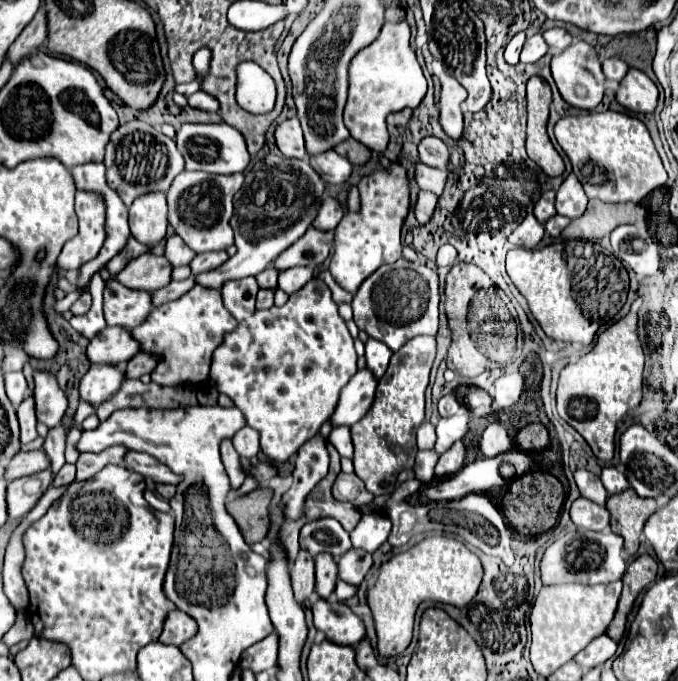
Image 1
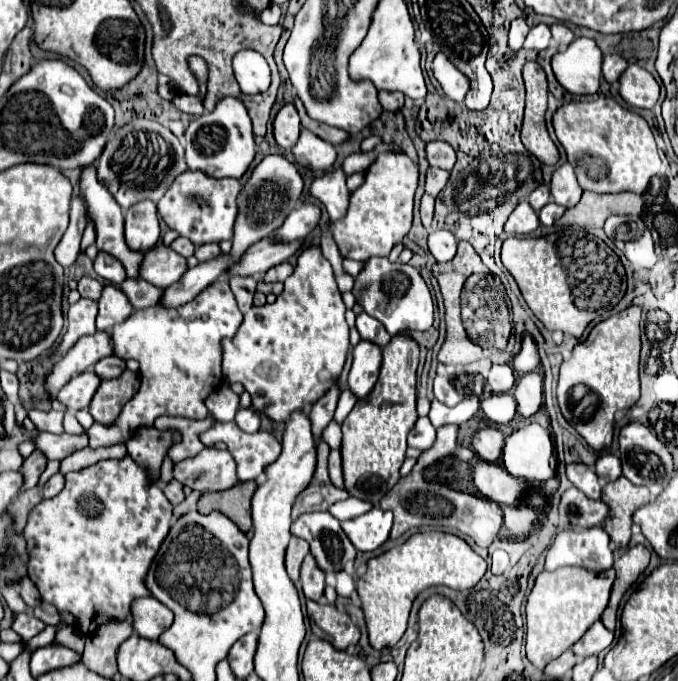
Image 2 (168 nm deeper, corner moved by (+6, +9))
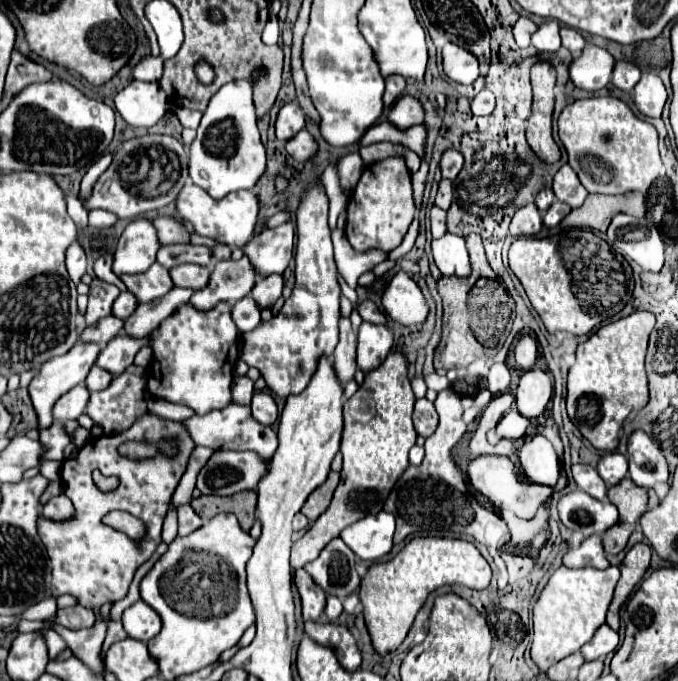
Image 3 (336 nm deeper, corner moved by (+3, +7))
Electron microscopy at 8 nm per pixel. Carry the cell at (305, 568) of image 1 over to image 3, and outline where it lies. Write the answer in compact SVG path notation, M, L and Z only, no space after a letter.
M394 351L372 373L366 375L362 387L344 403L344 431L340 441L340 453L344 455L342 479L334 491L330 509L314 521L314 525L292 545L290 565L300 569L314 561L326 541L340 535L340 531L366 515L382 511L382 505L408 467L408 451L416 443L416 431L412 425L416 397L408 379L408 363L404 353Z

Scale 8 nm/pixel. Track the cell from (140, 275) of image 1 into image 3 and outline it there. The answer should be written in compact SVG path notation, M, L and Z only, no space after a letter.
M186 263L186 265L174 265L170 269L170 277L176 287L190 287L190 289L198 291L198 289L206 287L210 271L206 267Z

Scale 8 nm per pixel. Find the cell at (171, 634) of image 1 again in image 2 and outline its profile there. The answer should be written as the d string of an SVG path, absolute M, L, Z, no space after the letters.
M143 597L131 603L131 619L137 635L155 641L167 627L171 627L173 613L157 599Z

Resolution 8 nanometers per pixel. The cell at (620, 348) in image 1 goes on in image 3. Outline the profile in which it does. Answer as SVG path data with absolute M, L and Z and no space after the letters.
M634 311L620 321L600 327L588 341L578 345L576 363L568 371L566 409L572 423L598 451L614 451L624 419L630 411L638 411L648 403L644 357L654 323L656 317L652 313Z

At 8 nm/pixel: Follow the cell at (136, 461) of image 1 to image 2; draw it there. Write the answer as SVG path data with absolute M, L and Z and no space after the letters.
M203 449L197 457L175 465L175 479L195 491L223 491L233 487L237 479L235 459L223 449Z

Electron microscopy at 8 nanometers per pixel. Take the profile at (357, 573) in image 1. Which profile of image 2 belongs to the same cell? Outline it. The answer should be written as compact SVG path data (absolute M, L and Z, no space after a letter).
M339 571L335 575L335 579L337 579L337 595L339 597L351 597L355 593L355 583L345 571Z

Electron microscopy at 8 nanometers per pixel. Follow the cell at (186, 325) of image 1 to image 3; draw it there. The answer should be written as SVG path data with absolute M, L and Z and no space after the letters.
M218 301L212 309L200 311L192 303L182 305L148 337L136 339L120 333L98 355L96 365L106 371L124 371L142 347L152 347L152 363L148 373L148 391L156 399L190 407L196 415L206 415L230 403L230 385L234 365L238 361L240 331L232 321L232 303Z

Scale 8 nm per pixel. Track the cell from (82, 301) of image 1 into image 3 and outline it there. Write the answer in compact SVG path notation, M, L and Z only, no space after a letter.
M94 277L90 283L90 293L88 293L88 311L84 315L86 325L108 317L112 313L112 303L116 301L118 293L120 291L116 285L104 283L104 281Z

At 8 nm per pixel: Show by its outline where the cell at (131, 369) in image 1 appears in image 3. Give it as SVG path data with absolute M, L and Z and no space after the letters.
M94 365L94 367L90 369L88 377L86 377L86 387L88 387L90 391L102 391L102 389L106 389L106 387L110 385L112 379L114 379L114 375L112 375L110 371L100 369L98 365Z

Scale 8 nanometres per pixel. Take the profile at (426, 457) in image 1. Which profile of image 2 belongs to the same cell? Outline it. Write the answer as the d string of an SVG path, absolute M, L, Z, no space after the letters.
M419 417L409 433L409 447L425 451L433 445L433 441L435 441L435 427L431 425L429 417Z

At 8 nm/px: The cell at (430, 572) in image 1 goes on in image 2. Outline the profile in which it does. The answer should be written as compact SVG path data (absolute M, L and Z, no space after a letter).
M415 533L403 545L369 559L367 573L357 581L357 593L367 621L369 643L381 651L393 647L407 629L413 599L427 587L445 585L457 591L473 589L485 575L487 563L461 537L453 533Z

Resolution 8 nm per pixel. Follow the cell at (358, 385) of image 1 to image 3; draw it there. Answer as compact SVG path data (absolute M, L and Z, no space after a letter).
M370 323L360 325L358 333L358 369L370 373L382 365L392 349L392 333L388 327L376 327Z

